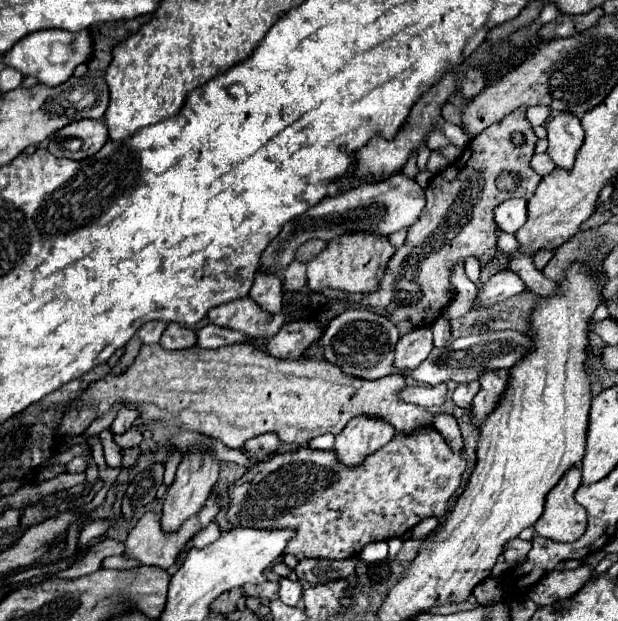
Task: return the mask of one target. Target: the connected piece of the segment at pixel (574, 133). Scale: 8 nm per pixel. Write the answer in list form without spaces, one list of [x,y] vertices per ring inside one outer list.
[[[558,114],[548,122],[548,154],[560,168],[572,168],[584,140],[582,124],[572,114]]]

